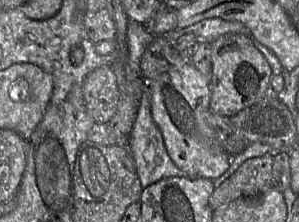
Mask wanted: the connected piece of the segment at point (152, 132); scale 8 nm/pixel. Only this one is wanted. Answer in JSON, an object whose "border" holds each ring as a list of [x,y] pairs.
{"border":[[[148,80],[128,140],[128,150],[135,164],[143,188],[174,176],[187,176],[179,169],[166,151],[164,139],[151,114],[151,92]]]}

